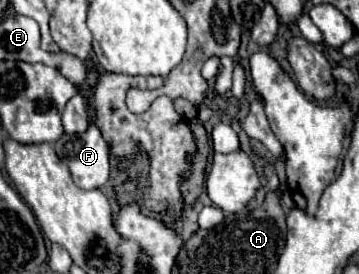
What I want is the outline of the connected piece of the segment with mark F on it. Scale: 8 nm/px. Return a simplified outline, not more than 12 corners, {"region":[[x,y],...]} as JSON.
{"region":[[95,125],[61,135],[59,159],[77,187],[107,183],[109,145]]}

